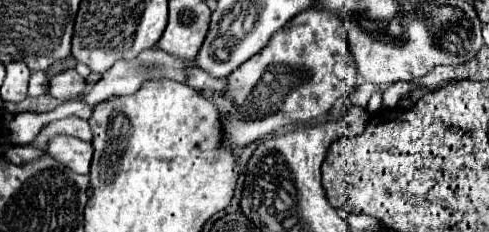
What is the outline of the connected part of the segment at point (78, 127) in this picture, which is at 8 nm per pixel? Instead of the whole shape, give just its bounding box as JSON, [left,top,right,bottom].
[28,117,92,151]

